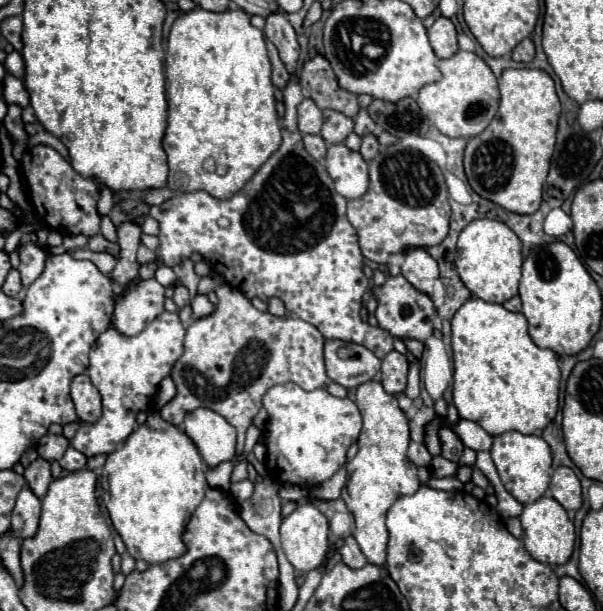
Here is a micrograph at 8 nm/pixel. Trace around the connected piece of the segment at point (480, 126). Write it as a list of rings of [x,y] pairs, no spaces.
[[[456,52],[452,58],[440,59],[438,70],[442,78],[434,84],[424,86],[418,96],[418,106],[422,114],[436,126],[442,134],[450,138],[474,138],[478,136],[494,118],[500,104],[500,90],[496,76],[488,64],[474,52]]]

